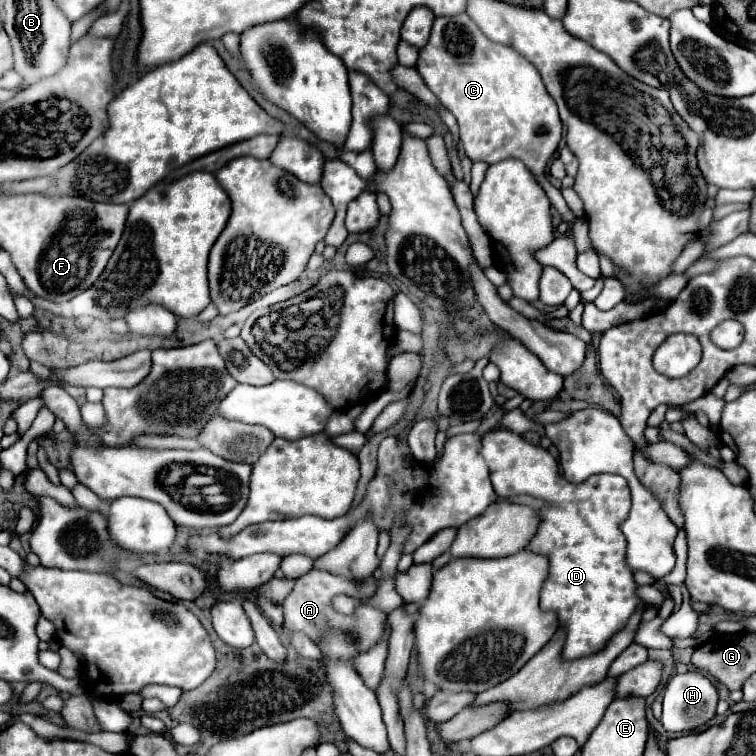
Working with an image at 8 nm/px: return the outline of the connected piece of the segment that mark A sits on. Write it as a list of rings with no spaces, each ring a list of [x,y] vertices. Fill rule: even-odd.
[[[312,569],[308,575],[302,575],[300,579],[296,579],[294,589],[282,603],[284,605],[284,627],[288,631],[300,631],[300,633],[308,635],[314,643],[320,643],[322,639],[328,639],[332,635],[350,635],[356,643],[356,649],[360,653],[366,653],[376,643],[382,641],[384,631],[386,631],[386,619],[388,619],[388,615],[382,609],[378,609],[370,603],[370,599],[376,595],[376,589],[378,589],[378,585],[376,585],[374,575],[358,581],[358,579],[334,575],[324,569]],[[336,595],[348,595],[348,597],[360,601],[352,615],[342,615],[332,607],[332,599]]]

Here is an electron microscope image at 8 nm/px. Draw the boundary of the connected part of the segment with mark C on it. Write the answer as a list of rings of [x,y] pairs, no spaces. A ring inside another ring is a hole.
[[[466,15],[436,17],[428,45],[420,51],[416,69],[456,117],[460,141],[472,161],[494,165],[504,159],[522,161],[545,191],[550,203],[571,226],[576,221],[561,191],[547,180],[544,169],[562,137],[562,123],[556,103],[548,95],[538,69],[514,47],[490,41]]]

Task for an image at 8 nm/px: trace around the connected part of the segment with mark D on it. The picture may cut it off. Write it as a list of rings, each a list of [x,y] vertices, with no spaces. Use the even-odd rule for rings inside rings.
[[[496,429],[488,431],[482,437],[480,447],[482,457],[490,469],[490,479],[498,497],[512,497],[512,495],[532,495],[538,499],[548,501],[548,507],[539,510],[540,525],[536,537],[528,543],[526,549],[534,553],[544,553],[550,559],[550,575],[544,581],[540,603],[544,611],[556,611],[560,625],[568,629],[568,639],[564,645],[564,659],[580,659],[584,655],[592,655],[604,647],[604,643],[624,627],[630,619],[632,611],[642,603],[636,595],[636,581],[634,573],[628,571],[624,563],[624,535],[620,531],[620,523],[628,517],[630,511],[630,493],[628,481],[620,475],[594,475],[580,487],[568,483],[560,473],[556,459],[546,451],[538,449],[536,445],[528,443],[522,435],[510,429]]]

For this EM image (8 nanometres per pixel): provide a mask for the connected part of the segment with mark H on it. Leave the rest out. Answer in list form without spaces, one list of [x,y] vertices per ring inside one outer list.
[[[688,671],[686,675],[676,675],[668,681],[664,689],[664,709],[660,723],[666,731],[692,731],[704,723],[708,723],[716,715],[716,703],[718,703],[718,691],[714,683],[698,673],[698,671]]]

